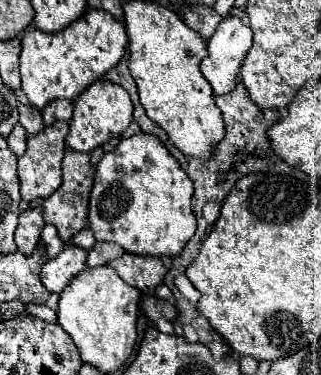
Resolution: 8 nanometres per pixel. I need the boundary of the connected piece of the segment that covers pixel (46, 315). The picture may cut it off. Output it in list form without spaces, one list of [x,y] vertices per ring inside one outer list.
[[[27,305],[27,311],[47,323],[57,323],[57,313],[45,305]]]

